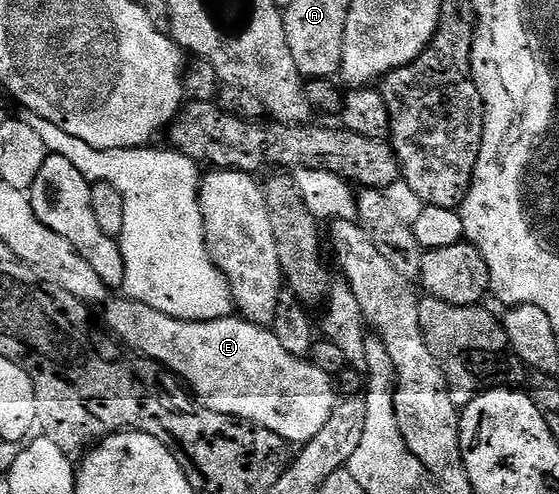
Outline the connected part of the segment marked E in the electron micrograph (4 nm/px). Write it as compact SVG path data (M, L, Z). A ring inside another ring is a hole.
M211 169L209 173L207 178L205 175L201 179L198 188L206 247L216 268L228 280L237 313L242 313L250 322L245 322L239 316L211 322L176 320L164 312L156 312L156 308L148 308L148 304L142 304L134 298L119 296L111 297L105 303L105 329L123 343L126 349L135 350L143 358L162 363L216 412L230 414L233 418L243 418L245 422L254 422L276 432L291 444L308 443L328 421L336 403L336 386L331 375L325 374L319 366L293 358L288 352L284 352L284 347L280 340L276 340L273 329L261 330L258 327L269 327L273 323L276 304L284 289L280 256L276 256L276 236L272 236L272 220L268 216L266 191L257 182L259 179L255 175L246 174L243 170Z

